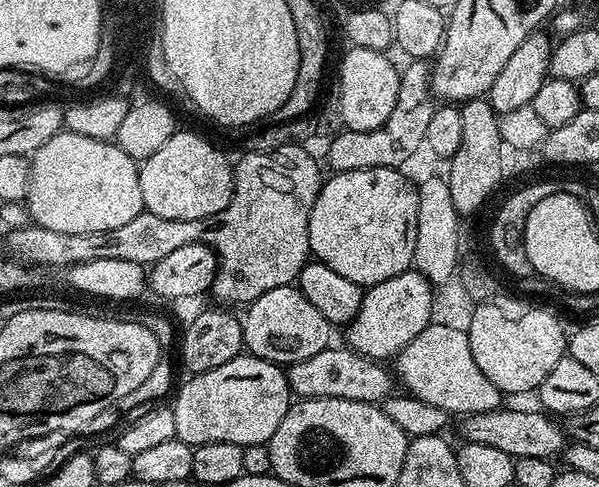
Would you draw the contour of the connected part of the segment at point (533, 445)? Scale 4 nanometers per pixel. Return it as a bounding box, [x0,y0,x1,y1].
[460,407,566,459]

